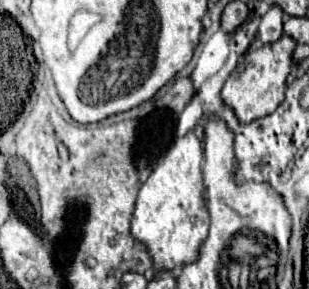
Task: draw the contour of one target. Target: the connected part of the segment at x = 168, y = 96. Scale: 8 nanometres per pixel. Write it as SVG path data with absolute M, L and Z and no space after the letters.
M179 78L173 86L167 88L167 92L163 94L163 106L167 110L171 110L173 114L179 114L195 96L193 92L193 84L189 78Z

